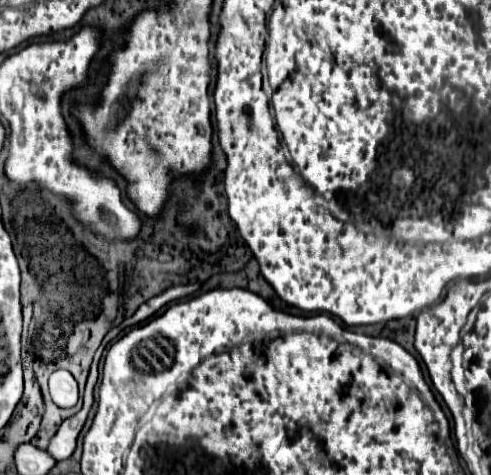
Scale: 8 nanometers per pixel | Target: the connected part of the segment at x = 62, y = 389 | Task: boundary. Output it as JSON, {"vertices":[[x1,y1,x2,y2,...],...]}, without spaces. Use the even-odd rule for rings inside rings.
{"vertices":[[58,370,50,376,50,394,60,408,72,408,78,402,78,382,66,370]]}

